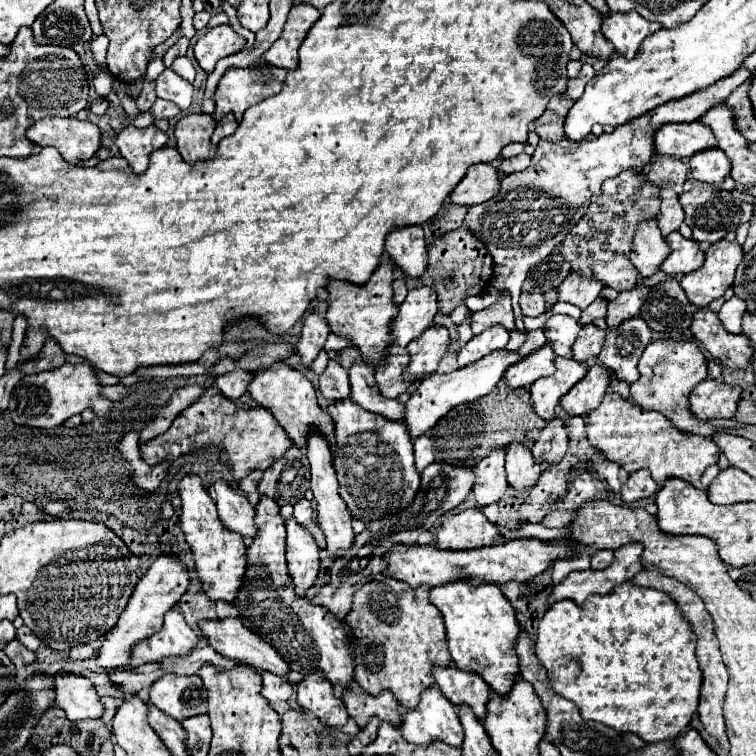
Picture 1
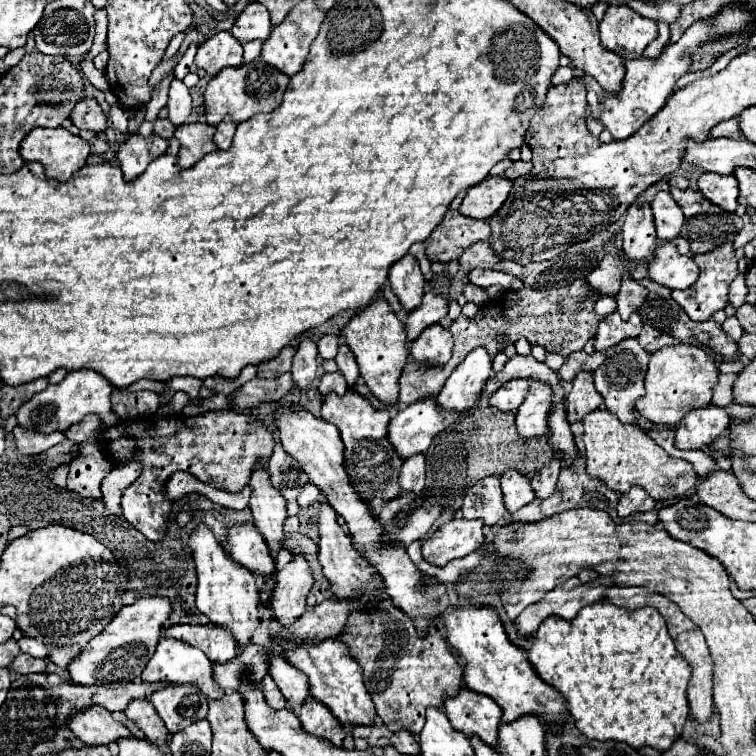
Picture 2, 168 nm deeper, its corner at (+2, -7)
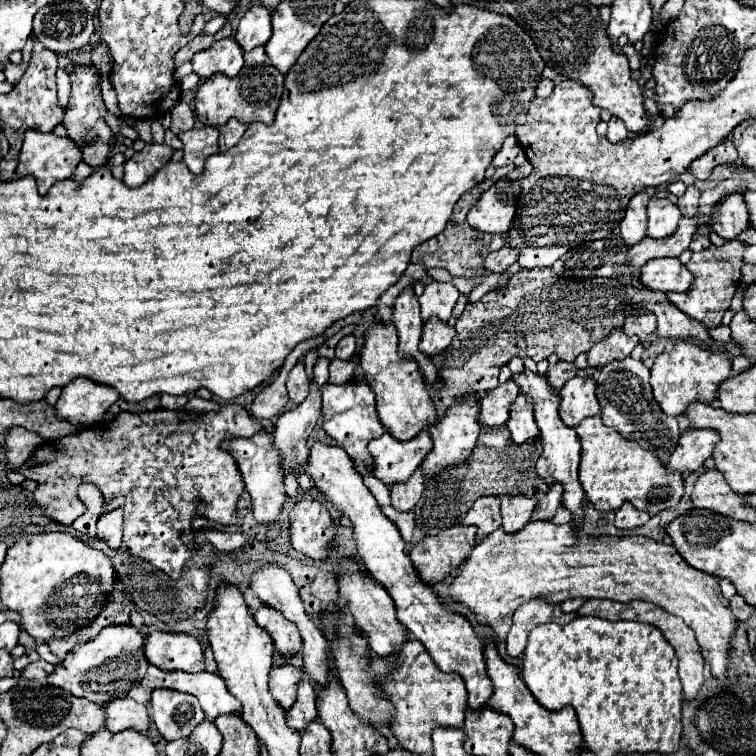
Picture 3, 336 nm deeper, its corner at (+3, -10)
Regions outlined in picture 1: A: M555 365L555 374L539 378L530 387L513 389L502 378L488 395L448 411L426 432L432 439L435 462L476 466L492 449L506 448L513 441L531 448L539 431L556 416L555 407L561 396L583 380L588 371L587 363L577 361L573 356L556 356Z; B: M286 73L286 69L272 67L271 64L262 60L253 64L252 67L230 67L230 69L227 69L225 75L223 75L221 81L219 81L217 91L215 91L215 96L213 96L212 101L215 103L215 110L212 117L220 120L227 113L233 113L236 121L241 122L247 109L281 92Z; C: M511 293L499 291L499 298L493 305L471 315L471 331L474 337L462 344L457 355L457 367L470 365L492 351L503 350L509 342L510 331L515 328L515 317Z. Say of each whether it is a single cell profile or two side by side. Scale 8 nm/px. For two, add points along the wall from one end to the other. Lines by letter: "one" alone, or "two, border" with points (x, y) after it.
A: two, border (530, 387), (530, 399), (534, 410), (547, 420)
B: one
C: two, border (509, 332), (501, 323), (495, 323), (487, 326), (475, 335)

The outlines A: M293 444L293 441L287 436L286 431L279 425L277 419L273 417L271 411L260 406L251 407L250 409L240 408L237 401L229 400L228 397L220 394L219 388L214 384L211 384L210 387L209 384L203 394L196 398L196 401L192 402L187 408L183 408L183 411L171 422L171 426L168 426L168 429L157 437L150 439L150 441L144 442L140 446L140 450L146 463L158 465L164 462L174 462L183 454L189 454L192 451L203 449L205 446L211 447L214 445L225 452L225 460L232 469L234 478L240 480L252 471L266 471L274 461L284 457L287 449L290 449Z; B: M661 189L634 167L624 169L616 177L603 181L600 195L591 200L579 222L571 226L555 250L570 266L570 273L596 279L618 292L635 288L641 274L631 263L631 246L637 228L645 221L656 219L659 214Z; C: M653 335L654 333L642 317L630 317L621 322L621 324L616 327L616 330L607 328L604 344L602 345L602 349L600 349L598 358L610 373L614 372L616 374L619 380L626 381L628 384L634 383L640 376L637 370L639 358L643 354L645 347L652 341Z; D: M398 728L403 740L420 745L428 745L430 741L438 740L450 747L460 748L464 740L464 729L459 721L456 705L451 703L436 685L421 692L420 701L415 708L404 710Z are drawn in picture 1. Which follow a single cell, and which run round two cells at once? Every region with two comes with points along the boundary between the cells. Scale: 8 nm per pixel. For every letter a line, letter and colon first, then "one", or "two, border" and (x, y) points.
A: one
B: one
C: one
D: one

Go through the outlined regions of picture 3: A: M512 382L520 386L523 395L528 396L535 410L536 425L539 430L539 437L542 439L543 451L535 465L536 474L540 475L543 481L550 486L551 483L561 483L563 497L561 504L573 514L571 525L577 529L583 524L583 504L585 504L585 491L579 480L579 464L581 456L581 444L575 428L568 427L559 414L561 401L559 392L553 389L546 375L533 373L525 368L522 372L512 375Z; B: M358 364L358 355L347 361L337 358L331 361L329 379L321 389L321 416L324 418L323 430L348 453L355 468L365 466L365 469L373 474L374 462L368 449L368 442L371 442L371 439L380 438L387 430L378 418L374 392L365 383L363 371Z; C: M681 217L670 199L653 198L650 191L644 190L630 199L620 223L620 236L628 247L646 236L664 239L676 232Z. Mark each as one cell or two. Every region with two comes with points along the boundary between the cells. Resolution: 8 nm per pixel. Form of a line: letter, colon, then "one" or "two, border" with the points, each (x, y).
A: one
B: two, border (357, 365), (354, 368), (353, 377), (348, 382), (342, 384), (326, 382)
C: two, border (651, 196), (646, 206), (647, 235)

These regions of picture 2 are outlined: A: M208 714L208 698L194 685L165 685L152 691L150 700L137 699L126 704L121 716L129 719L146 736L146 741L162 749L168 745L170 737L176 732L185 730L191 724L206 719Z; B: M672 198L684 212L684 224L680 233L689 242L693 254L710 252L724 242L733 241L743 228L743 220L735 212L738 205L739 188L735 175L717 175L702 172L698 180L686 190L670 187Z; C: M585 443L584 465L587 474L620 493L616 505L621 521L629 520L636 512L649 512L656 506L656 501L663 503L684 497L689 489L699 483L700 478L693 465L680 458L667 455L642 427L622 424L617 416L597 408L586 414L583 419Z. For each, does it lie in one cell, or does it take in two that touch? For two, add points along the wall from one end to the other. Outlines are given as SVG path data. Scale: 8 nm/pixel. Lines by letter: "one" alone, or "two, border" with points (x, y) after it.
A: two, border (150, 700), (160, 718), (170, 736)
B: two, border (694, 185), (710, 202), (727, 212), (734, 213)
C: two, border (620, 495), (632, 486), (639, 486), (655, 501)

